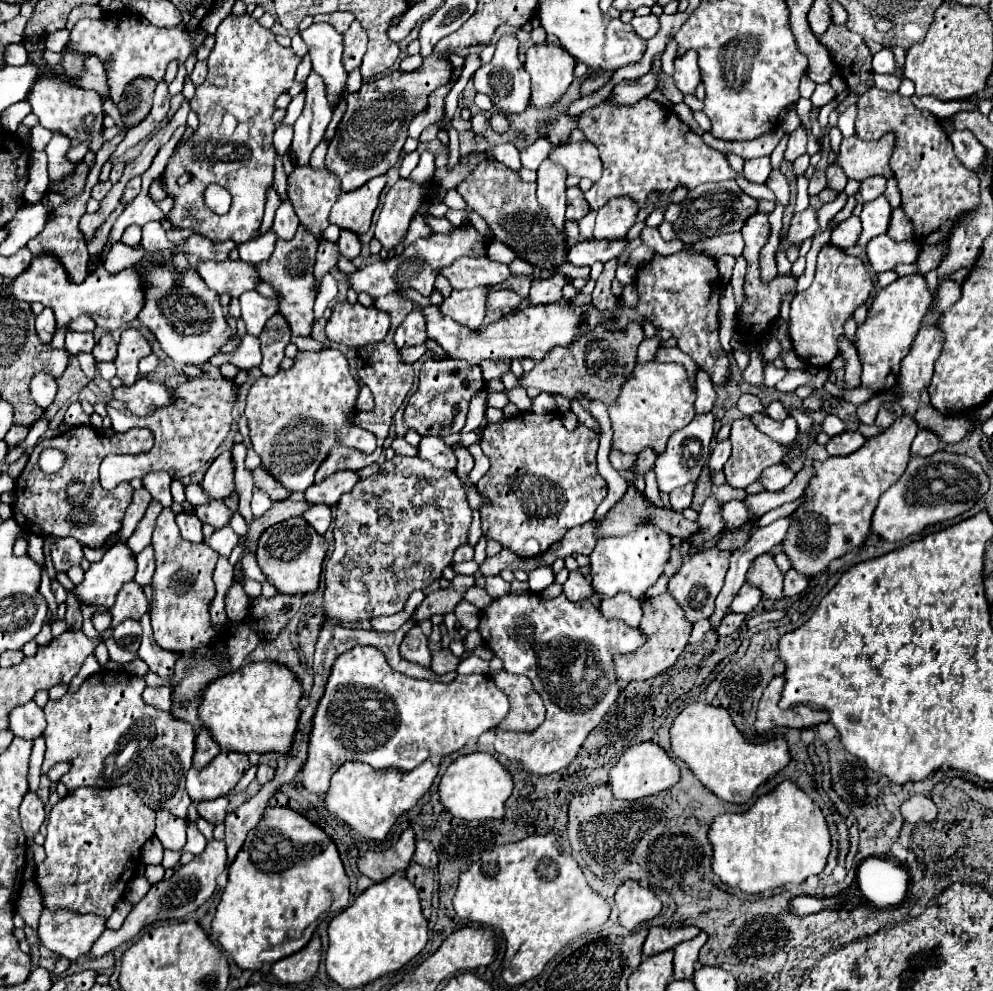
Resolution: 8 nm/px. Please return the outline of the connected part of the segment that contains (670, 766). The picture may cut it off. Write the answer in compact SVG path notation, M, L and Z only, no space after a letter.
M642 742L624 752L620 762L610 772L610 786L616 798L620 800L638 800L644 796L660 794L664 788L672 788L680 780L680 768L674 762L674 758L668 756L668 752L654 744L654 742Z

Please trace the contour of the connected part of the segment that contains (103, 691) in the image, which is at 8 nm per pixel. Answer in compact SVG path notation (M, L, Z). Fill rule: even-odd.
M100 670L90 676L76 694L66 694L60 700L50 700L44 708L48 726L44 730L46 738L46 756L41 767L41 774L47 774L50 766L56 762L70 762L70 774L62 776L68 792L72 794L76 788L92 786L92 788L116 788L120 784L130 786L152 810L160 810L166 806L172 814L186 818L186 810L190 806L190 796L186 792L186 772L192 768L194 756L194 738L196 732L190 724L176 720L170 712L156 710L142 700L142 690L146 688L144 680L124 672L124 670Z

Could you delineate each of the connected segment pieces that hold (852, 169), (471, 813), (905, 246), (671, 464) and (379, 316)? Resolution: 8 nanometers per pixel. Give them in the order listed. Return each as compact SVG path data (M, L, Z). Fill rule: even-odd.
M886 134L878 142L868 142L860 140L858 136L850 136L842 140L838 160L848 178L854 180L866 180L870 176L892 178L894 172L890 168L890 156L894 144L896 144L894 134ZM882 144L886 146L882 148Z
M474 752L468 756L460 756L450 764L440 782L440 800L452 816L460 816L466 820L502 818L504 804L510 798L512 788L512 774L492 754Z
M886 234L872 238L866 248L870 264L876 272L892 270L898 264L914 264L920 250L922 248L920 248L920 244L916 244L916 240L896 242L892 238L888 238Z
M696 414L696 418L684 428L684 430L678 430L676 434L670 436L668 440L668 448L664 454L660 454L656 458L656 478L658 478L658 488L660 492L668 494L672 492L674 488L680 488L688 482L696 482L702 468L706 466L708 462L708 456L710 456L710 444L712 444L712 438L716 434L714 430L714 424L716 424L716 418L714 414Z
M348 302L336 304L326 324L326 334L330 342L354 348L360 348L368 342L384 340L388 330L390 330L390 316L386 312Z

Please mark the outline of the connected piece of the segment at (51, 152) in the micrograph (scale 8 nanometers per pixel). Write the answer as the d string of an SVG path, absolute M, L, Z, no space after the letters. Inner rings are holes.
M54 134L50 144L46 146L48 154L48 174L50 174L50 184L62 182L66 176L72 176L76 170L76 162L68 160L68 150L70 150L70 140Z

